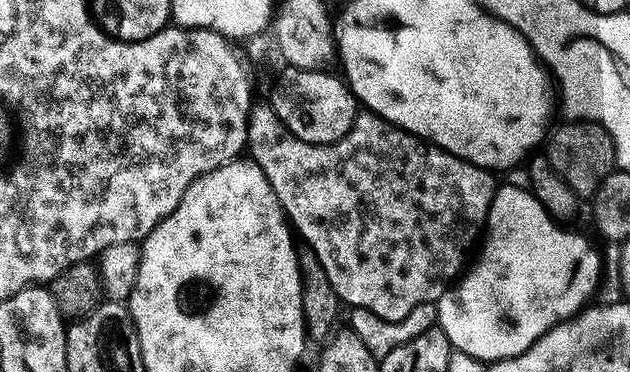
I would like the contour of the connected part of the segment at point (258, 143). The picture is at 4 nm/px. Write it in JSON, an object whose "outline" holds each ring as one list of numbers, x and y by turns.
{"outline":[[255,102,251,106,250,116,246,122,246,145,249,158,253,159,256,165,260,165,264,177,268,177,278,198,278,203,282,206,285,218,292,224,293,230,297,232,300,239,300,234,302,234,301,242,305,246,311,247,316,253,324,273,328,273,328,281,332,281,332,289,338,294,339,300,347,308,368,309,372,313,376,313,376,317,384,317,384,321,400,321,400,317,408,317,408,313,412,313,412,309,416,309,416,305,421,303,437,304,439,297,463,274,464,268,467,266,466,254,469,253,470,246,474,242,474,246,479,242,494,200,495,176,487,168,477,167,452,153,442,151,433,143,428,143,426,140,418,138,417,135,413,135,411,131,397,127,395,123,389,123,388,120,382,119,373,111,363,110,359,113,354,118,350,132,340,141,309,143,300,141,300,137,296,137,288,130,269,102]]}

